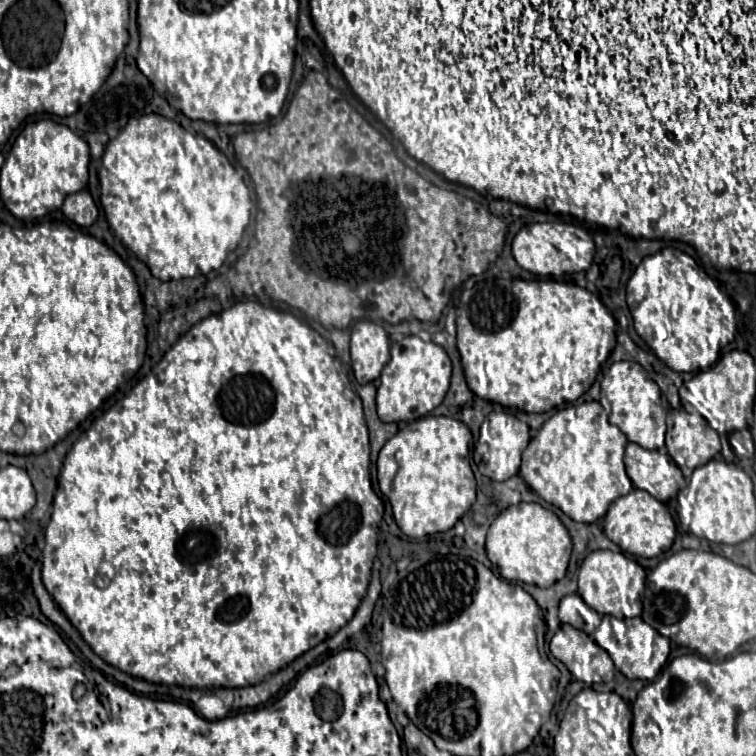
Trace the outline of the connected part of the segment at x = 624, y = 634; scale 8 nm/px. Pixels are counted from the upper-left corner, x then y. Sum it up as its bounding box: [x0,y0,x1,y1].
[592,616,671,681]

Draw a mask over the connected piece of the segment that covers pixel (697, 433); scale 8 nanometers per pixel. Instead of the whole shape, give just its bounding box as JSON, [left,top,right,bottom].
[665,408,721,469]

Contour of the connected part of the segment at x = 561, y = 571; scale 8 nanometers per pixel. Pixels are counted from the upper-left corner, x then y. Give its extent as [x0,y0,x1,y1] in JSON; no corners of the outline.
[486,503,572,587]

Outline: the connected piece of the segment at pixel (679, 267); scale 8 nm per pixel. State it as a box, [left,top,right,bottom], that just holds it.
[626,249,735,371]

